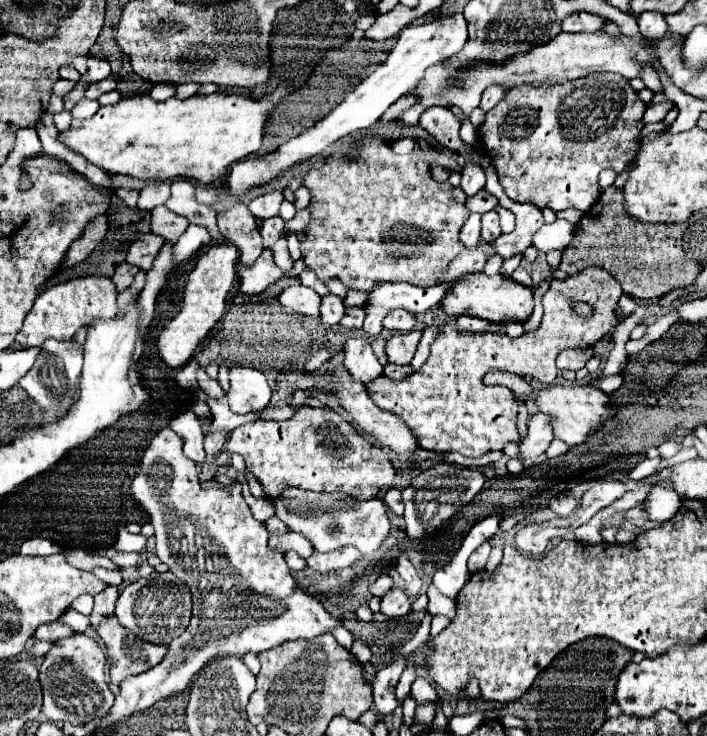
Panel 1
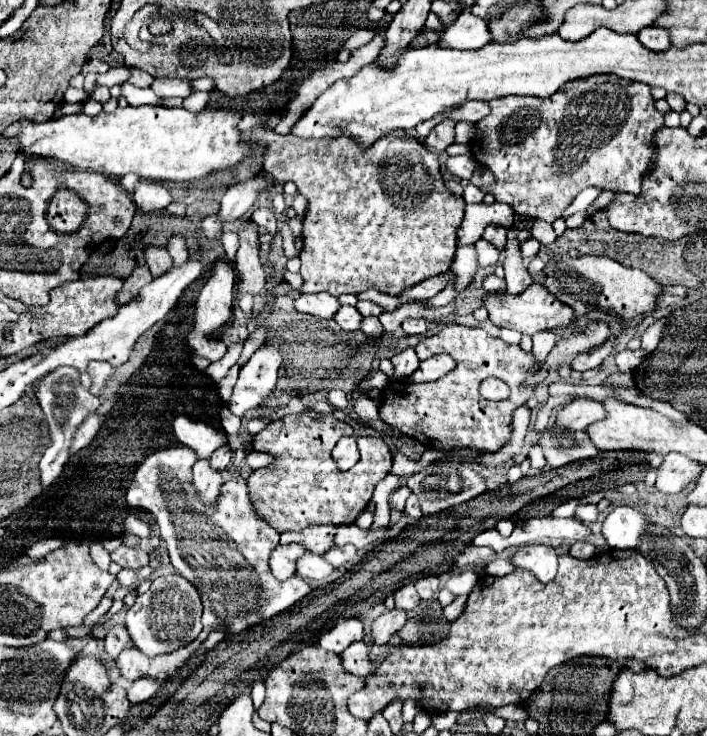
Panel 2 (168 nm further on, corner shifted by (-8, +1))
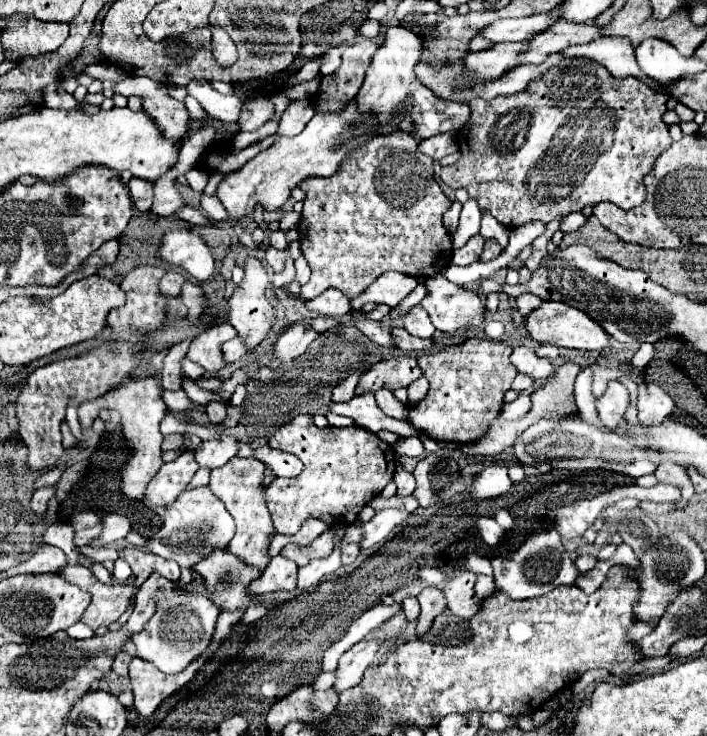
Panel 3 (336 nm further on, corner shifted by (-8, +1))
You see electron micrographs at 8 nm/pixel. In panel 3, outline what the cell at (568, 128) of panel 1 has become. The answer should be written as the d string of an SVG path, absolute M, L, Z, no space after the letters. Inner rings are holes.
M561 61L561 65L571 65L571 73L563 73L561 67L549 69L525 93L495 97L493 101L469 101L471 117L459 131L461 159L441 169L443 183L451 189L465 189L481 211L489 211L507 229L517 229L531 221L549 223L603 201L625 211L639 207L645 201L643 177L653 169L657 155L673 143L661 119L669 99L665 93L633 77L617 79L593 61ZM577 91L585 93L585 97L577 99Z

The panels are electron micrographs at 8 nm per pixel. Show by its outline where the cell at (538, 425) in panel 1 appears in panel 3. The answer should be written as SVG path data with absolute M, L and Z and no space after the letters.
M609 381L607 391L601 399L597 399L597 411L603 425L615 429L617 423L623 419L625 409L629 403L629 391L619 381Z

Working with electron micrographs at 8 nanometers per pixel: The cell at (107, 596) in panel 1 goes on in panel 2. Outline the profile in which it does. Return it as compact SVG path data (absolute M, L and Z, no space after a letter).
M113 625L103 641L105 641L105 651L109 653L111 659L117 659L119 651L125 649L127 645L131 645L131 639L129 639L125 625Z

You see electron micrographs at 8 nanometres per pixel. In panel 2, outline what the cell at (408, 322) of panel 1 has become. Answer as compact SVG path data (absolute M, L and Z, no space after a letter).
M405 319L405 323L401 325L403 327L403 331L407 333L407 335L425 335L427 333L427 323L425 323L425 319Z

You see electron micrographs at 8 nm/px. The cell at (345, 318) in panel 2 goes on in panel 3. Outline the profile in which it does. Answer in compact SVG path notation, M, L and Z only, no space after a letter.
M355 319L355 325L371 339L375 341L377 345L381 347L389 347L389 349L395 349L395 341L391 337L391 331L393 331L393 325L391 321L383 319L383 321L369 321L369 319Z

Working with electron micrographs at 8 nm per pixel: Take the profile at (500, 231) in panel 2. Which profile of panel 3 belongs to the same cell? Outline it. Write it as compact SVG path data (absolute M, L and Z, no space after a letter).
M489 239L489 241L485 241L485 247L483 247L483 251L481 251L481 259L479 259L479 261L491 261L491 259L499 257L499 253L501 253L499 243Z

